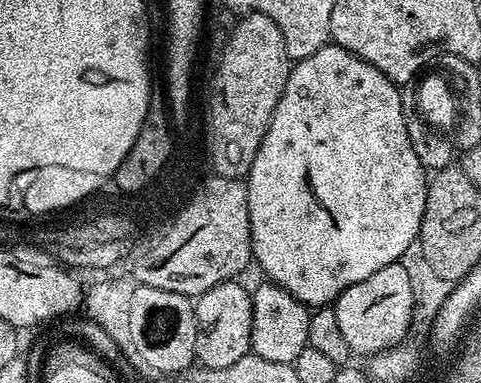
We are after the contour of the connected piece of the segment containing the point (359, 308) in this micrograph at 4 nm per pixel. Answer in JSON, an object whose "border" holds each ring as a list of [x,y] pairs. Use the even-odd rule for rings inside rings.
{"border":[[[398,262],[383,266],[383,270],[371,274],[371,278],[355,282],[355,286],[337,296],[332,307],[350,353],[357,355],[358,352],[364,358],[372,358],[380,352],[398,347],[404,341],[401,339],[413,324],[413,307],[417,304],[417,296],[413,293],[413,276],[403,265]]]}

